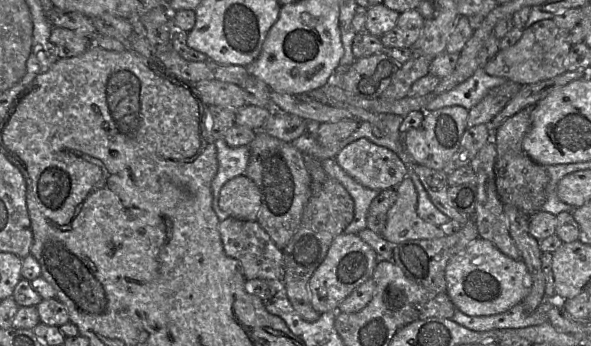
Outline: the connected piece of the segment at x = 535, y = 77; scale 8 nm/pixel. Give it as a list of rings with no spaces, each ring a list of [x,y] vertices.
[[[553,19],[538,21],[524,28],[523,35],[516,44],[500,50],[481,67],[489,75],[519,85],[529,85],[556,77],[566,72],[566,59],[572,46],[569,32],[560,28]]]

